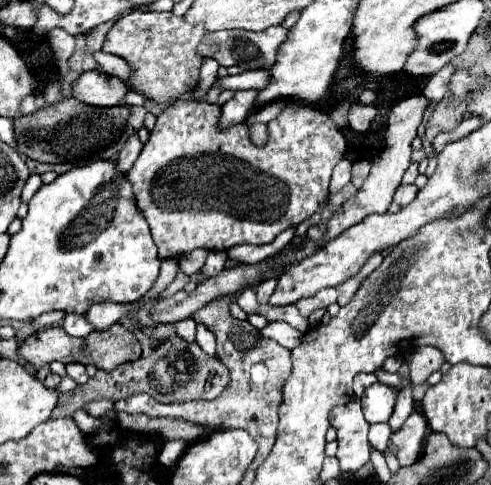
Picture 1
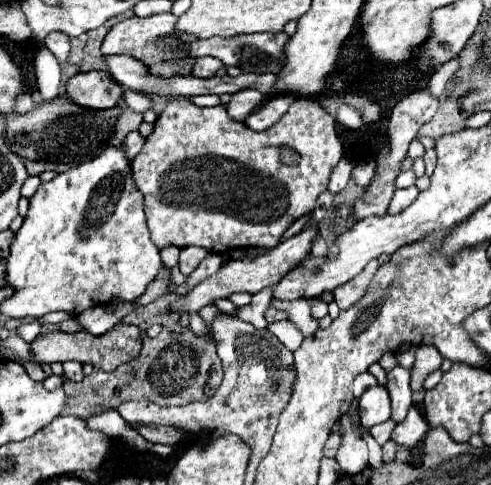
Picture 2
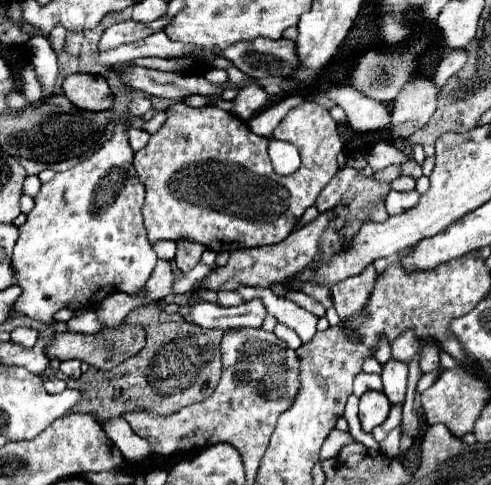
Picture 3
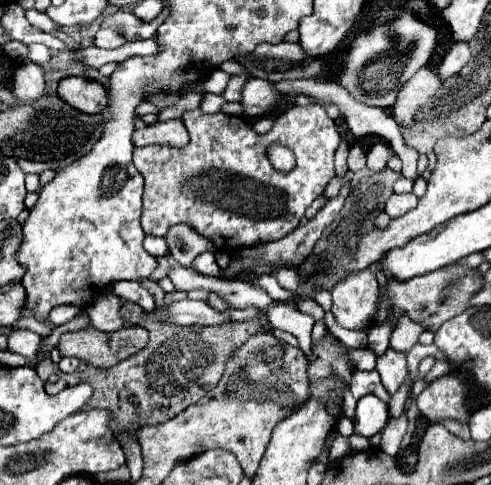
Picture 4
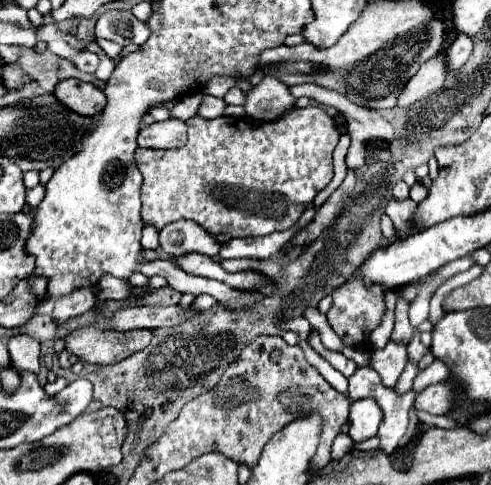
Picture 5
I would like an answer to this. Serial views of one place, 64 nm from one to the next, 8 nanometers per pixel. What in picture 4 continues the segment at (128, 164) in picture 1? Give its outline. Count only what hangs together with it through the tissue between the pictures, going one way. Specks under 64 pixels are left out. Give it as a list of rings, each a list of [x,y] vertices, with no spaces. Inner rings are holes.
[[[182,120],[156,122],[144,128],[138,128],[132,138],[134,146],[150,146],[150,144],[166,144],[174,148],[184,148],[188,144],[188,132]]]

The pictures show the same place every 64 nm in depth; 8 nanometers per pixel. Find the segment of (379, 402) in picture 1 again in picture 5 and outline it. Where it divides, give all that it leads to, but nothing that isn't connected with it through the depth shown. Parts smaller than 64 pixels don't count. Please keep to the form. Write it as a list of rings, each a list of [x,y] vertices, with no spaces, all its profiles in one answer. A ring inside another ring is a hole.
[[[354,400],[350,404],[350,438],[354,442],[364,442],[376,436],[380,426],[380,408],[374,400]]]

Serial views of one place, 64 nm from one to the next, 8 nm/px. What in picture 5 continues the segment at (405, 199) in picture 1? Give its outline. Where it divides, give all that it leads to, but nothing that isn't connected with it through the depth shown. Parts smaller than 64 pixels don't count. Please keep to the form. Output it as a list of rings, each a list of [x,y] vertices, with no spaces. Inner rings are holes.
[[[390,200],[390,202],[388,202],[386,214],[392,218],[398,236],[404,236],[404,234],[412,234],[412,232],[414,232],[412,216],[414,216],[416,208],[418,208],[418,206],[416,206],[414,200],[404,200],[404,202]]]

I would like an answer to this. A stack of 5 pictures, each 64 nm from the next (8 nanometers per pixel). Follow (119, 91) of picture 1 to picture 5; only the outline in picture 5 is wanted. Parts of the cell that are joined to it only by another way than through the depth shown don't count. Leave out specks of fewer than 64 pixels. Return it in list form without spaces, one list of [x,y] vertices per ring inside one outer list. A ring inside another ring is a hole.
[[[78,80],[58,82],[54,96],[64,106],[68,106],[70,110],[74,110],[76,114],[82,114],[82,116],[100,114],[106,104],[102,90],[98,90],[94,84],[86,84],[86,82],[78,82]]]

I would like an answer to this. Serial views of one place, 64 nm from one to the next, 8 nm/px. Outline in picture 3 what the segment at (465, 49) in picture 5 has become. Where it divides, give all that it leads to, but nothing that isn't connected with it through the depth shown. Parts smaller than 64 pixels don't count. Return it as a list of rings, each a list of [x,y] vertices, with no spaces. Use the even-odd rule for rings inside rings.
[[[450,50],[444,58],[442,58],[442,62],[440,62],[440,66],[436,68],[436,74],[434,74],[434,78],[438,80],[438,84],[440,86],[444,86],[446,84],[446,80],[454,74],[454,72],[458,72],[462,66],[464,66],[464,62],[468,60],[468,54],[466,54],[466,50]]]

